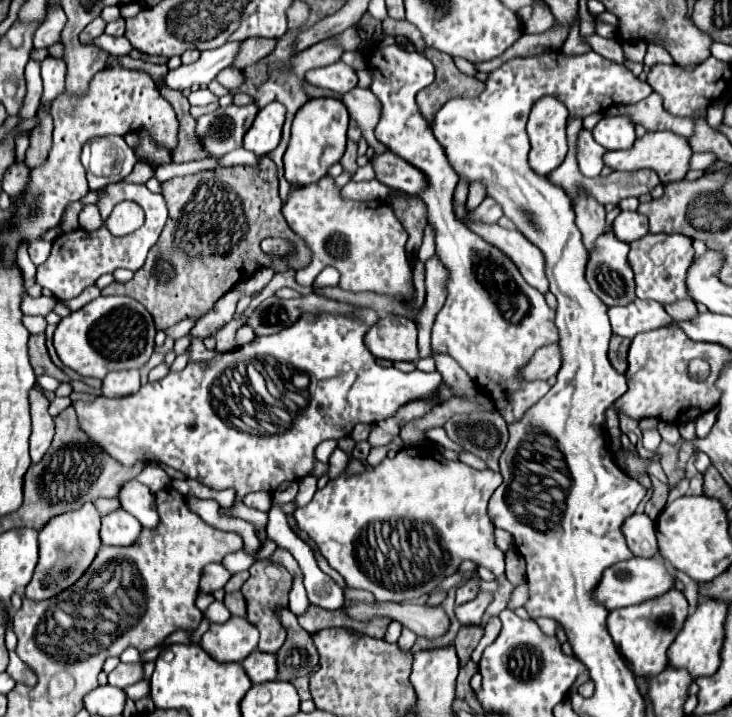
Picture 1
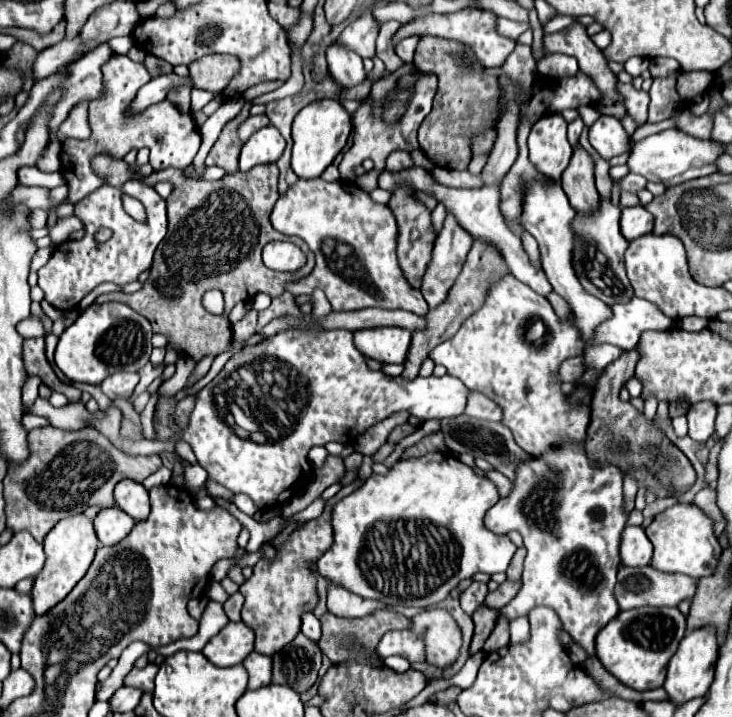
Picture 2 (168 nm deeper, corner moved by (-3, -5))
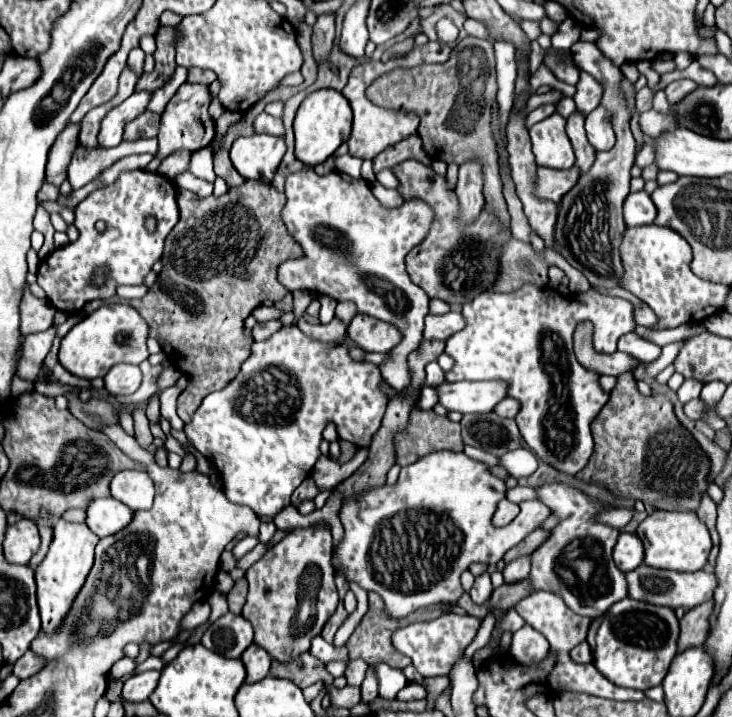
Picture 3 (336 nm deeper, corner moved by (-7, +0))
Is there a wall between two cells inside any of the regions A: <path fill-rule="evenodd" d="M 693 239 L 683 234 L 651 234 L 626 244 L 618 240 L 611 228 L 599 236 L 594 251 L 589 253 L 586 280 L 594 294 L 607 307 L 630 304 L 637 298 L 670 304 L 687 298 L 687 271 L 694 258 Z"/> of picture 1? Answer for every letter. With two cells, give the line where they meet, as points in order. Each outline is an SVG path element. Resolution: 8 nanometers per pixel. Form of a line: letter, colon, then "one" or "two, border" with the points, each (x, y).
A: two, border (629, 244), (627, 262), (633, 271), (635, 293), (637, 296)

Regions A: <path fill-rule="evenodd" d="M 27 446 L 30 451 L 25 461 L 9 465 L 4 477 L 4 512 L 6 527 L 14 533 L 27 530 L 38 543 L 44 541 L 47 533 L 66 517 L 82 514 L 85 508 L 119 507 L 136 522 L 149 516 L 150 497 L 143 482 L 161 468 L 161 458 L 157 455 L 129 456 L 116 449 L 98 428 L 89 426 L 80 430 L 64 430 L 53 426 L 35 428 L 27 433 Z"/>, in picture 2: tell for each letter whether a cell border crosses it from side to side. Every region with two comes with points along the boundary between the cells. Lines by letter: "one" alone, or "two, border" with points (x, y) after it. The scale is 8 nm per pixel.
A: two, border (142, 483), (132, 478), (123, 478), (113, 488), (115, 505)

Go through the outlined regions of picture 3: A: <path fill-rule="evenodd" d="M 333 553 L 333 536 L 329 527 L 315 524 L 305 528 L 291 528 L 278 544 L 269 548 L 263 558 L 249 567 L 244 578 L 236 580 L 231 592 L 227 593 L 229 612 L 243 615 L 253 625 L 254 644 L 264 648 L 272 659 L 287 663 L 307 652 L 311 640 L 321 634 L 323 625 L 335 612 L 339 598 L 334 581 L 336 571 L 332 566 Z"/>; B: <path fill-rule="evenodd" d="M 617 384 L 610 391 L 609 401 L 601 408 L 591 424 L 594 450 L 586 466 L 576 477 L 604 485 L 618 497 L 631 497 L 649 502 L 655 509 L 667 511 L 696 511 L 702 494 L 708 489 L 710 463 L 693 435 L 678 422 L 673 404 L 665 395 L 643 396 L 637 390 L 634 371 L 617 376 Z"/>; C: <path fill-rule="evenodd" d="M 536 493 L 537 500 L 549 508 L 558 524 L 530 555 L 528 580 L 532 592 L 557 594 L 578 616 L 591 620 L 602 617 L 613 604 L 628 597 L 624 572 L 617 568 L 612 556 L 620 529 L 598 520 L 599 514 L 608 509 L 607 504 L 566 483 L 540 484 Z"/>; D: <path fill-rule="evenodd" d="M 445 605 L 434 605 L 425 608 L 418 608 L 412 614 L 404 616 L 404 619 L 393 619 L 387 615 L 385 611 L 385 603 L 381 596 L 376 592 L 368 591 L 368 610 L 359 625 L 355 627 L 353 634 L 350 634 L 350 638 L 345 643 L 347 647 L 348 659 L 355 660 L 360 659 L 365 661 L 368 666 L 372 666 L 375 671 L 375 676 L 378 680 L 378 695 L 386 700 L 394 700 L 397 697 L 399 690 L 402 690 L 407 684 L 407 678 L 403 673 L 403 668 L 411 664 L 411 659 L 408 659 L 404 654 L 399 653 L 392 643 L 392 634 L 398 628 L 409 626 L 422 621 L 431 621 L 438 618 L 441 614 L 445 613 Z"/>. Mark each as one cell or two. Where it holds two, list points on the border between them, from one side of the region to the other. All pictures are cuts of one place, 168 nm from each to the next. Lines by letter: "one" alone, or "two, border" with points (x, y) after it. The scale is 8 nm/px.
A: two, border (244, 576), (247, 583), (247, 593), (241, 608), (242, 614)
B: one
C: one
D: two, border (372, 666), (383, 662), (392, 667), (402, 669)

